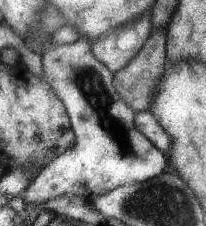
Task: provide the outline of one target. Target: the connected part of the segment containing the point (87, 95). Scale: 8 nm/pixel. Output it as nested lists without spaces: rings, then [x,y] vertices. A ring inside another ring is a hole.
[[[32,22],[21,38],[39,50],[42,76],[62,102],[74,136],[74,144],[43,166],[24,189],[24,204],[42,204],[64,194],[87,200],[163,172],[168,164],[167,154],[157,150],[136,130],[136,112],[118,96],[113,74],[94,58],[88,40],[78,38],[72,44],[53,44],[52,33],[46,34],[38,22]]]

